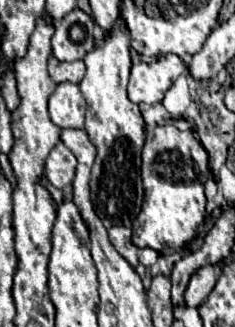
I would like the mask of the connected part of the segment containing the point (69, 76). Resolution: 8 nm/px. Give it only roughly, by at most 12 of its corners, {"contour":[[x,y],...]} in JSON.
{"contour":[[54,56],[48,60],[50,78],[80,84],[86,74],[82,60],[60,62]]}

